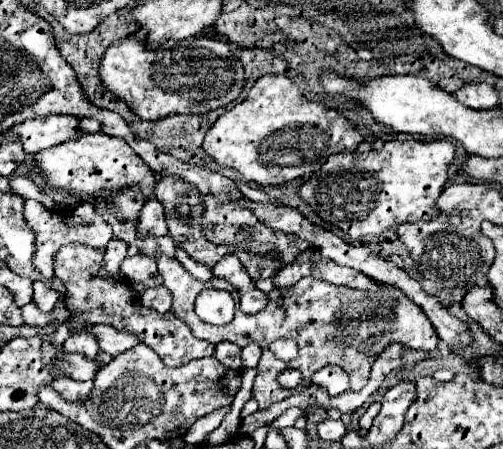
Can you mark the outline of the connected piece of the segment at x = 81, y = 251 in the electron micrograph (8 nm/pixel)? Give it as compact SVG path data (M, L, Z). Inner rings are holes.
M80 243L62 245L54 255L54 275L66 287L64 303L72 311L70 325L72 329L76 329L76 333L64 343L66 351L80 351L88 359L94 359L98 353L96 339L90 333L80 331L80 325L107 324L120 331L140 335L142 341L160 355L166 367L180 367L192 359L210 357L214 353L214 345L210 341L200 341L192 337L188 325L174 317L174 313L158 313L154 309L142 307L140 299L132 293L128 281L122 279L120 273L116 277L108 277L102 271L102 257L104 249L88 249Z

